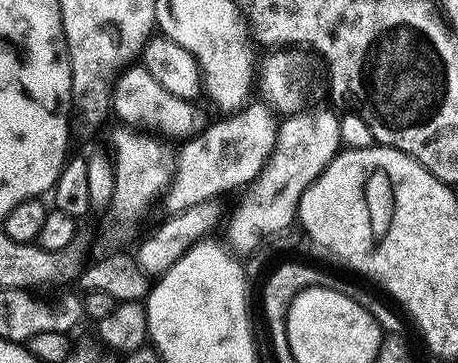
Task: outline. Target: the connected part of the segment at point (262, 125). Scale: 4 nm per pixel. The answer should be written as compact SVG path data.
M250 103L243 111L218 119L203 131L201 128L179 146L183 147L178 151L176 163L182 166L182 171L176 167L172 171L175 212L217 200L217 195L226 195L253 182L273 152L280 124L275 112L267 104L266 107L262 103Z

